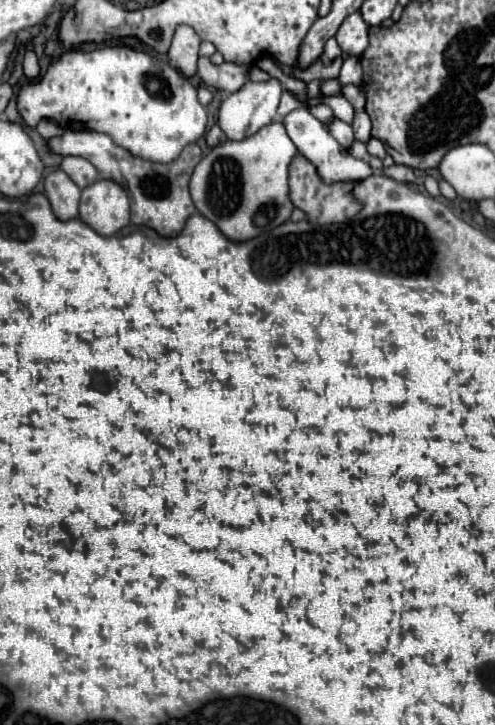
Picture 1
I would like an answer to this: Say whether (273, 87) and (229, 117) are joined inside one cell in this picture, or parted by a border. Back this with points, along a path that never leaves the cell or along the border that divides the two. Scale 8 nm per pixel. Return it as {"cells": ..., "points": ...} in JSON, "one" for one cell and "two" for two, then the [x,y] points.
{"cells":"one","points":[[249,102]]}

